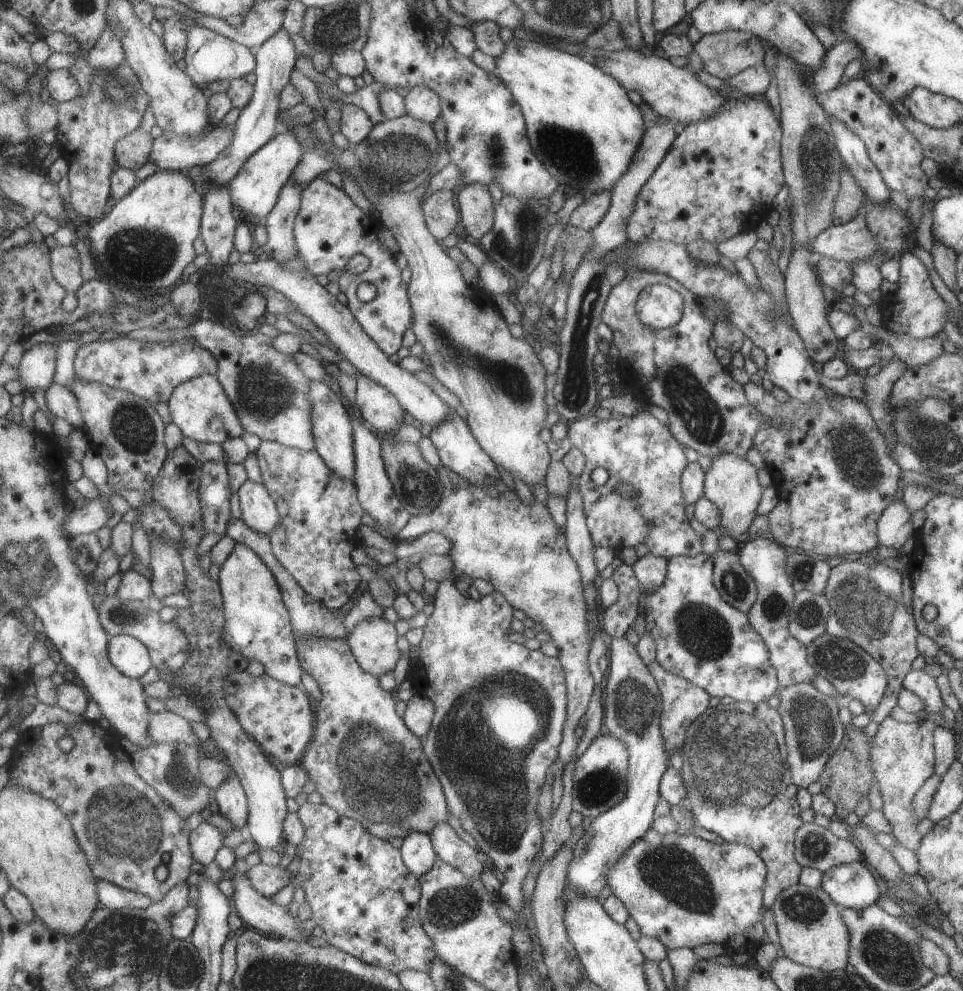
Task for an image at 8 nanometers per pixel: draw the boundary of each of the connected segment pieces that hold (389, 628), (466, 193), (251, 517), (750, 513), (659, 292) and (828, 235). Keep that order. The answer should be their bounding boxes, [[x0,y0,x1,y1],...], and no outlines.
[[347,617,401,676],[458,184,495,240],[238,479,281,534],[703,452,763,541],[634,283,682,329],[809,202,877,262]]

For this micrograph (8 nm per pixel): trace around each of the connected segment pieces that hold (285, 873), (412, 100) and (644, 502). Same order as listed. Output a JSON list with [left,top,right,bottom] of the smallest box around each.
[[249,802,438,975],[405,86,442,122],[569,411,702,559]]

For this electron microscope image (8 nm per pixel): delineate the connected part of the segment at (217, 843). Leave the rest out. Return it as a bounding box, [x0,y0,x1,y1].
[190,820,225,866]

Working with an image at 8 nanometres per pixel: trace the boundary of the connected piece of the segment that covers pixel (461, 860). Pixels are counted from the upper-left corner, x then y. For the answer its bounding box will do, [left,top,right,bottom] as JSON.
[430,822,483,878]

